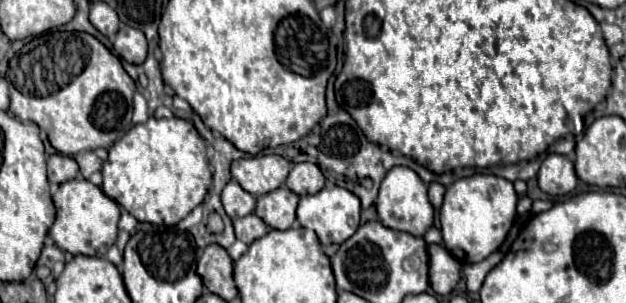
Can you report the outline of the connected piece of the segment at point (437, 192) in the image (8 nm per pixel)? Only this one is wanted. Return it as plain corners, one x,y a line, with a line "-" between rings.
437,182
429,184
429,202
435,210
439,210
439,206
443,204
443,194
445,194
445,188
441,184
437,184

